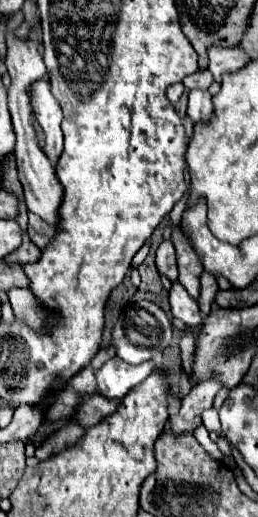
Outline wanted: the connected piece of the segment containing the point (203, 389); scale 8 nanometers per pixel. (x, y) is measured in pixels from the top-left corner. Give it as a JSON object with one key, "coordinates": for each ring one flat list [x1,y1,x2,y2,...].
{"coordinates":[[211,376,191,388,191,392,183,398,181,410,171,416,171,430,173,432,193,432,193,428,201,422,201,412,211,408,215,394,223,388,219,376]]}

